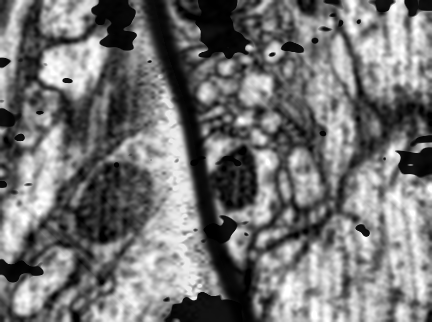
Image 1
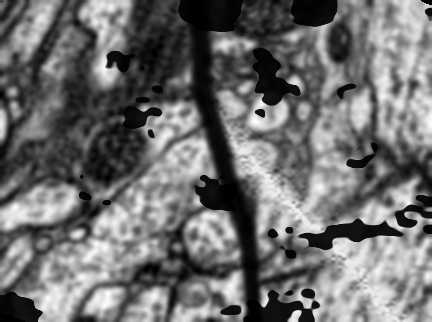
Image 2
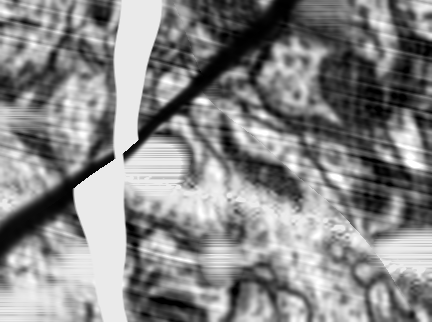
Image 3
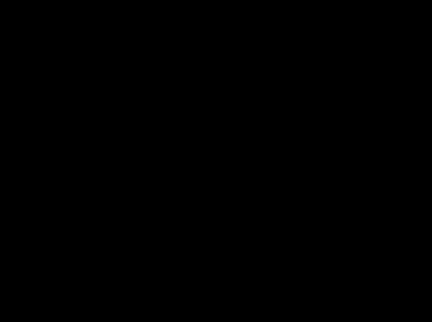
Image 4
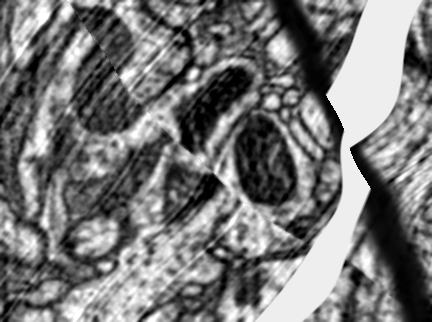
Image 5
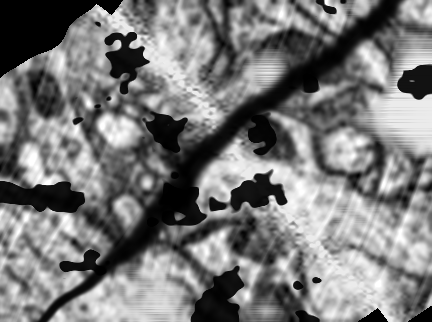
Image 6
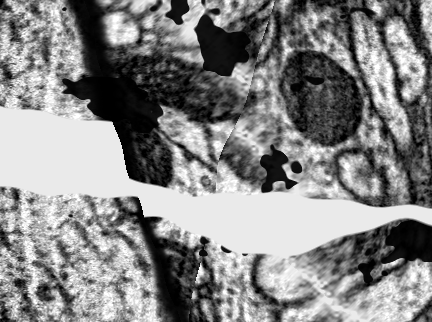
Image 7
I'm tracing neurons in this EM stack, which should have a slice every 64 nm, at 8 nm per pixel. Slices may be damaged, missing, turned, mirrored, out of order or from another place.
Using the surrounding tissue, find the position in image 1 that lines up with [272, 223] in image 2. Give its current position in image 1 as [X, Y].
[277, 179]

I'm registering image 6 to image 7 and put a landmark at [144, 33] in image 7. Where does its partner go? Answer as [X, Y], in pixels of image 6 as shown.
[132, 116]

